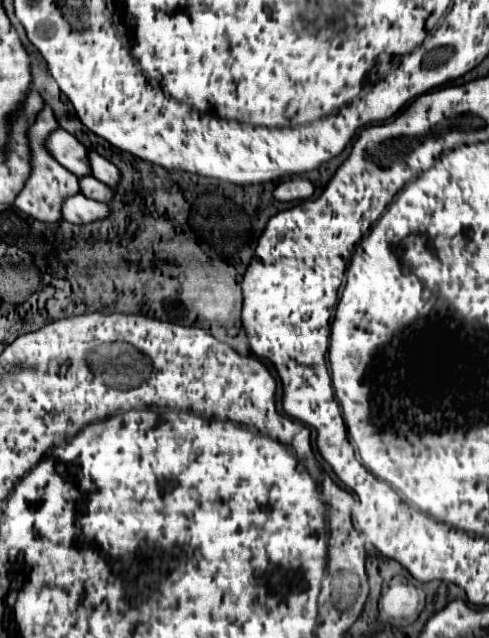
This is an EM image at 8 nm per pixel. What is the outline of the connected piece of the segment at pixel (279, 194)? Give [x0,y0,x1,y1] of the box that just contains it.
[274,177,314,201]

